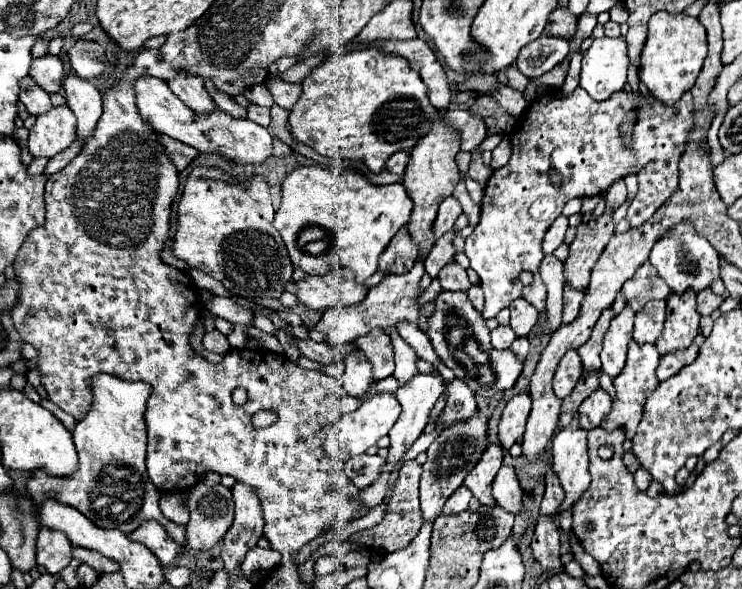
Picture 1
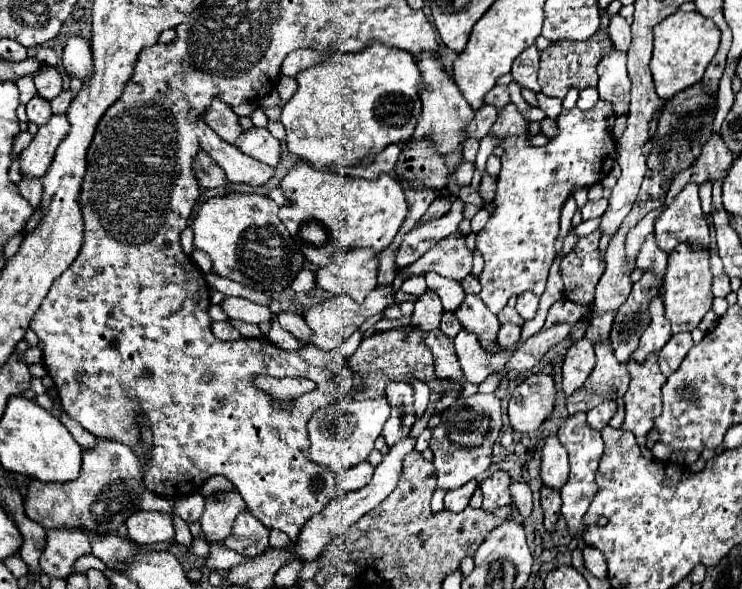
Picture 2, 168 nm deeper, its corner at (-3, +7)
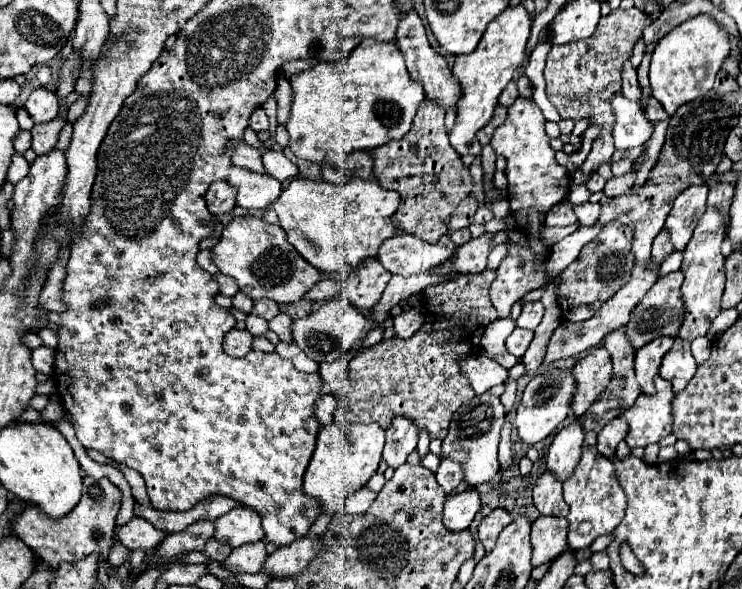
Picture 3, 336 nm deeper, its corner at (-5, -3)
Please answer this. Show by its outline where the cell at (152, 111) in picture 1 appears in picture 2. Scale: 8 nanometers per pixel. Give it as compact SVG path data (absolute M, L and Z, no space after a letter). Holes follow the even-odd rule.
M200 122L200 126L202 126L202 132L204 132L202 140L200 140L200 146L226 172L226 180L228 182L232 182L232 184L262 186L262 184L266 184L274 176L274 168L272 166L266 166L266 164L250 158L248 154L244 154L236 146L224 142L204 122Z

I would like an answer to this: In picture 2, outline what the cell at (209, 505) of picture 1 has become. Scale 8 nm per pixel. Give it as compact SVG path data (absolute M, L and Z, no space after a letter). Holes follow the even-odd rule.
M236 490L206 496L206 510L200 518L206 538L210 542L222 542L224 538L228 538L232 534L236 516L242 514L244 510L246 504Z

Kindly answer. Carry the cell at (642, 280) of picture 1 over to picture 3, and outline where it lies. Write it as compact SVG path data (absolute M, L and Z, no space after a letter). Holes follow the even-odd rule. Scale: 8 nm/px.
M662 230L656 238L654 238L654 244L652 244L652 260L654 264L662 264L670 254L674 252L672 244L670 244L670 236L666 230Z

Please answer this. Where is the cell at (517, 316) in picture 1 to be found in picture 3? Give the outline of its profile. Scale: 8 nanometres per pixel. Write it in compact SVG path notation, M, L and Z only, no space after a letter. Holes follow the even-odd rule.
M528 302L522 306L522 314L520 318L516 320L516 324L520 328L526 328L526 330L534 330L540 320L542 320L542 314L544 314L544 306L540 302Z

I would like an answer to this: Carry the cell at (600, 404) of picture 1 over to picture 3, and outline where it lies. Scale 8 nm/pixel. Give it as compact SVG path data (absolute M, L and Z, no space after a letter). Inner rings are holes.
M618 416L618 420L610 420L606 424L606 428L602 428L602 432L598 432L598 452L606 458L612 458L616 452L616 446L622 438L626 438L628 434L628 424L624 420L624 416Z

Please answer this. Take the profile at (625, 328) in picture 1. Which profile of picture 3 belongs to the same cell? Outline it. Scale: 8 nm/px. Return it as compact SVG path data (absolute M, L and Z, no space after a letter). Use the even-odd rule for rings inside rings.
M670 272L662 278L658 278L656 284L648 290L648 294L638 302L638 306L630 314L630 322L626 324L626 336L636 350L640 350L644 344L648 344L650 340L654 340L658 336L676 336L678 334L682 316L684 316L684 306L682 306L680 294L678 294L680 284L682 284L682 272Z

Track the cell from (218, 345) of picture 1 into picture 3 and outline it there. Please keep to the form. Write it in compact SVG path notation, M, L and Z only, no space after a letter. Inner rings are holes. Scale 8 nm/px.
M232 328L226 336L224 336L224 352L230 356L246 356L252 350L252 334L248 330L238 330Z

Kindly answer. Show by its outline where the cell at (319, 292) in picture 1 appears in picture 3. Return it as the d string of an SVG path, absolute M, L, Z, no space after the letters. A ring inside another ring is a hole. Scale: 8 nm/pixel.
M366 258L348 274L344 294L356 308L372 310L374 304L380 300L390 276L392 274L386 272L386 268L382 268L376 258Z

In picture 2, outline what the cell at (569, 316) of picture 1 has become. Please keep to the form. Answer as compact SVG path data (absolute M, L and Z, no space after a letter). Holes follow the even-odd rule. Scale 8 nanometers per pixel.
M600 230L590 236L578 238L574 250L560 262L560 274L564 280L564 296L576 304L592 304L594 288L604 274L604 258L598 250Z

